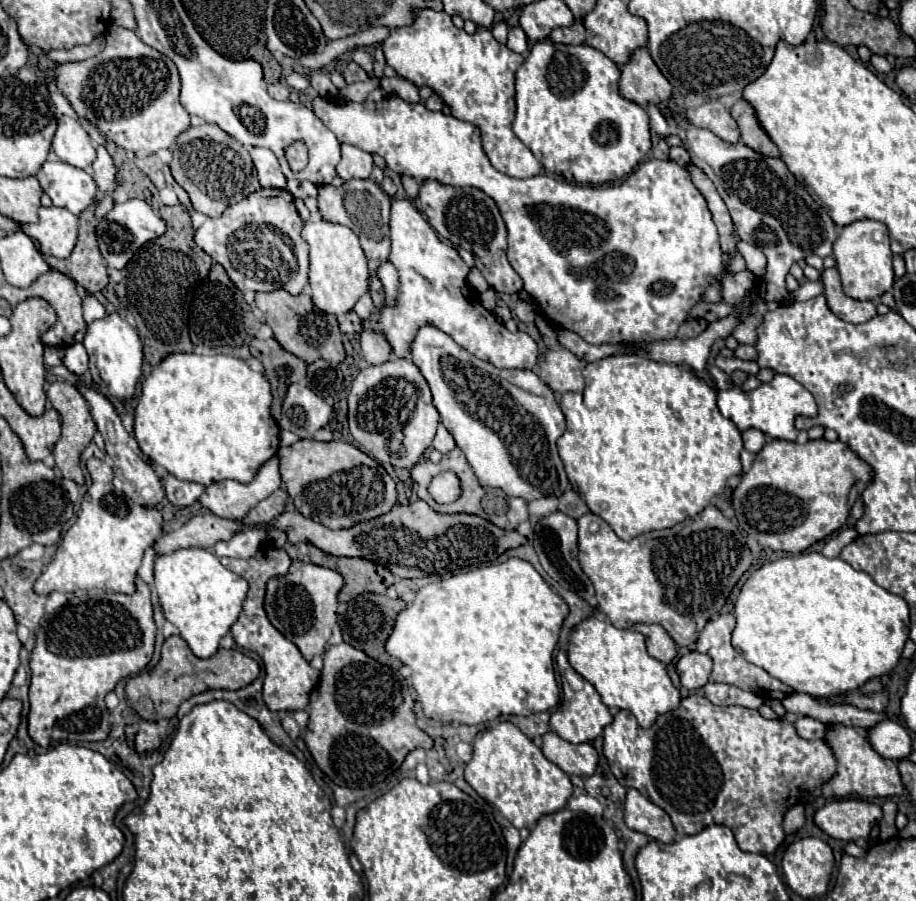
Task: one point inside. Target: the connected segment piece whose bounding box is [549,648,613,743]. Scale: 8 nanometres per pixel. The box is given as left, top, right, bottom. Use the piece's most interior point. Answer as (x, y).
(581, 715)

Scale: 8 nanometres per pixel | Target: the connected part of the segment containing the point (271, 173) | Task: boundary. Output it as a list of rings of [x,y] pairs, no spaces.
[[[249,147],[249,155],[251,155],[251,159],[255,163],[255,169],[259,173],[261,187],[285,189],[287,179],[279,169],[279,163],[277,163],[273,151],[267,151],[267,149],[261,149],[261,147]]]

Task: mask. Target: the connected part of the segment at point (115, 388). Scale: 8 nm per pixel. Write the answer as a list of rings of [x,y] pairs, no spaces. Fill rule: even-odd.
[[[109,311],[103,319],[91,321],[87,325],[83,345],[89,353],[89,371],[95,381],[95,385],[105,391],[105,395],[117,397],[121,401],[133,397],[137,381],[141,377],[141,365],[143,365],[143,351],[141,351],[141,339],[133,325],[127,323],[117,311]]]

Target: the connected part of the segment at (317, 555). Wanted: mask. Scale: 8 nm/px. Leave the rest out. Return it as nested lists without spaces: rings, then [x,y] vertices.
[[[309,545],[309,559],[315,565],[331,567],[339,571],[345,579],[343,589],[339,591],[339,601],[347,603],[353,597],[361,593],[385,593],[385,589],[395,583],[395,575],[369,559],[353,559],[353,557],[331,557],[317,549],[315,545]]]

